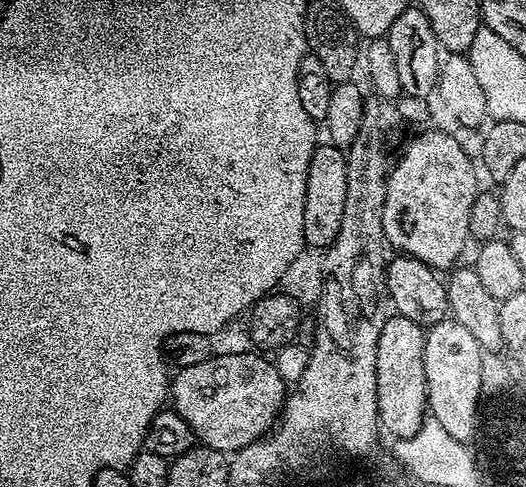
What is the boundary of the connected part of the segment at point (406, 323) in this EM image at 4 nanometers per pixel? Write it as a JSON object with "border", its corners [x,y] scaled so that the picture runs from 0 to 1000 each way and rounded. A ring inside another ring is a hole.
{"border":[[[741,649],[721,682],[717,758],[717,854],[749,901],[779,899],[812,862],[816,807],[808,770],[808,678],[793,661]]]}

